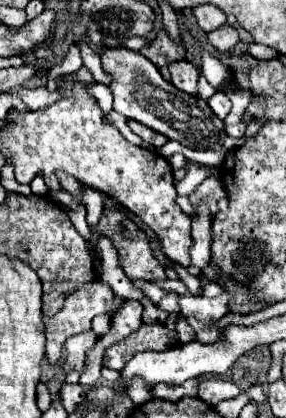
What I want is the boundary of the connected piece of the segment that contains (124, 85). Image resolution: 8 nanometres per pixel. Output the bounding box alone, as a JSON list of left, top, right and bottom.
[101,48,225,150]

